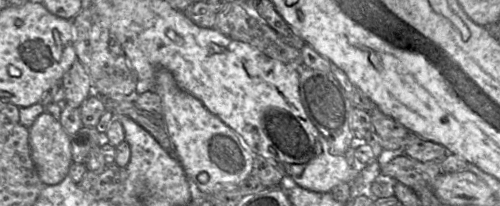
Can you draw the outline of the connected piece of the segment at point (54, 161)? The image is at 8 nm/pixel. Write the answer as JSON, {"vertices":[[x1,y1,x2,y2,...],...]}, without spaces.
{"vertices":[[44,112,29,128,32,160,40,180,56,185,69,174,72,164,71,136,59,120]]}

